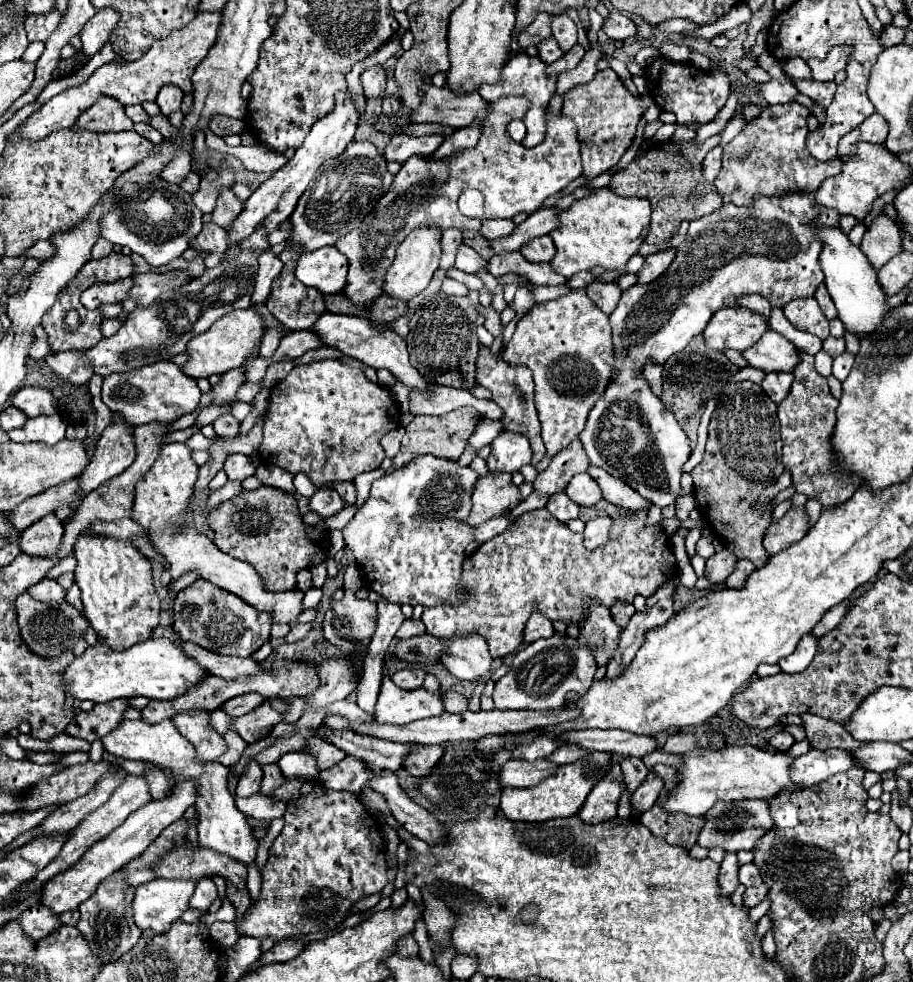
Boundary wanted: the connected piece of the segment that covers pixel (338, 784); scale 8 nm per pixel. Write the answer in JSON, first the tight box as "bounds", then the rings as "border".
{"bounds":[320,756,368,796],"border":[[[346,756],[332,768],[320,772],[322,786],[332,790],[350,790],[360,796],[360,788],[368,782],[368,764],[358,756]]]}

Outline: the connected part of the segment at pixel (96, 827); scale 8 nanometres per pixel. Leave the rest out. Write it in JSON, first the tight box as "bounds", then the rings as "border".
{"bounds":[28,774,152,890],"border":[[[128,774],[128,778],[114,790],[114,794],[110,796],[110,800],[108,800],[106,804],[102,804],[98,810],[90,812],[90,814],[86,816],[86,820],[82,820],[82,822],[74,828],[70,840],[64,844],[64,848],[60,850],[60,854],[56,856],[56,860],[50,862],[32,882],[28,882],[28,890],[38,890],[40,884],[46,884],[50,878],[54,878],[54,874],[60,874],[62,870],[68,870],[74,862],[78,862],[78,860],[84,856],[84,852],[86,852],[94,842],[98,842],[98,840],[102,840],[104,836],[108,836],[108,834],[110,834],[114,828],[118,828],[134,810],[138,810],[140,806],[148,804],[148,802],[152,800],[150,796],[152,796],[152,794],[150,794],[150,788],[148,788],[146,778],[144,778],[144,776]]]}

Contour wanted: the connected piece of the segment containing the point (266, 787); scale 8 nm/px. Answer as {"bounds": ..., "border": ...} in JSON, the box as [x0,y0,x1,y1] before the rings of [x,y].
{"bounds":[260,764,284,795],"border":[[[266,764],[262,766],[262,781],[260,793],[264,795],[272,795],[277,787],[284,782],[284,776],[278,768],[277,764]]]}

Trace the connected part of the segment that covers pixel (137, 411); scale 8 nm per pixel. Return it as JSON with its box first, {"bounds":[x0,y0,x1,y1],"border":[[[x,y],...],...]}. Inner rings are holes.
{"bounds":[102,362,202,426],"border":[[[154,362],[124,374],[110,374],[102,382],[104,404],[112,412],[122,414],[124,420],[128,420],[132,426],[140,426],[152,420],[174,422],[180,416],[194,412],[200,396],[202,392],[196,386],[196,380],[186,376],[174,362]]]}

